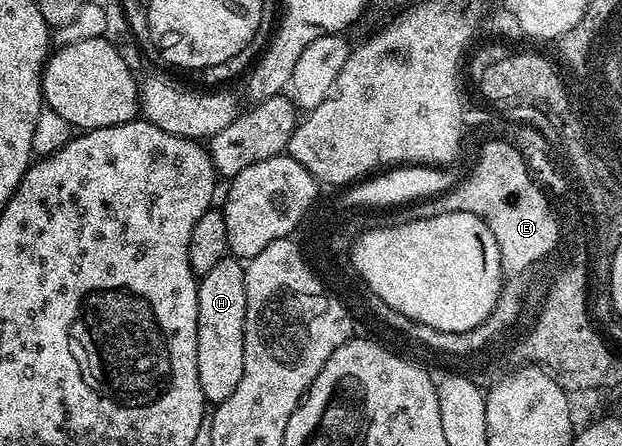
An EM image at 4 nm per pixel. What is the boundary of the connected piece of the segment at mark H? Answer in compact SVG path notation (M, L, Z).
M226 257L215 264L197 284L199 321L197 322L197 360L199 389L203 389L206 404L227 401L243 378L243 329L247 317L245 263Z

